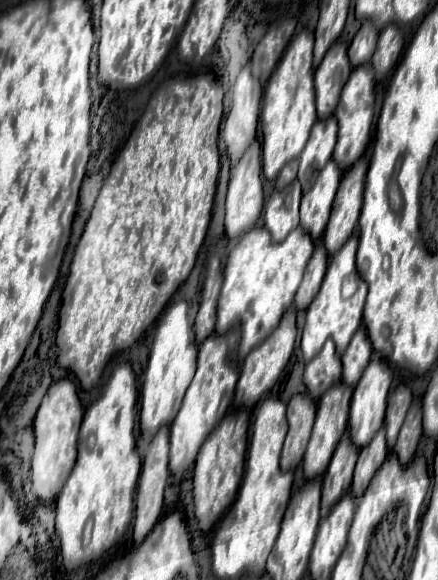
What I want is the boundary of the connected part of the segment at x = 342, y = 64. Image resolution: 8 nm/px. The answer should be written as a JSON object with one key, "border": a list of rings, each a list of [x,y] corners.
{"border":[[[335,42],[325,54],[321,66],[315,70],[315,96],[319,120],[327,120],[335,112],[341,90],[349,80],[351,72],[353,66],[347,60],[347,44]]]}

